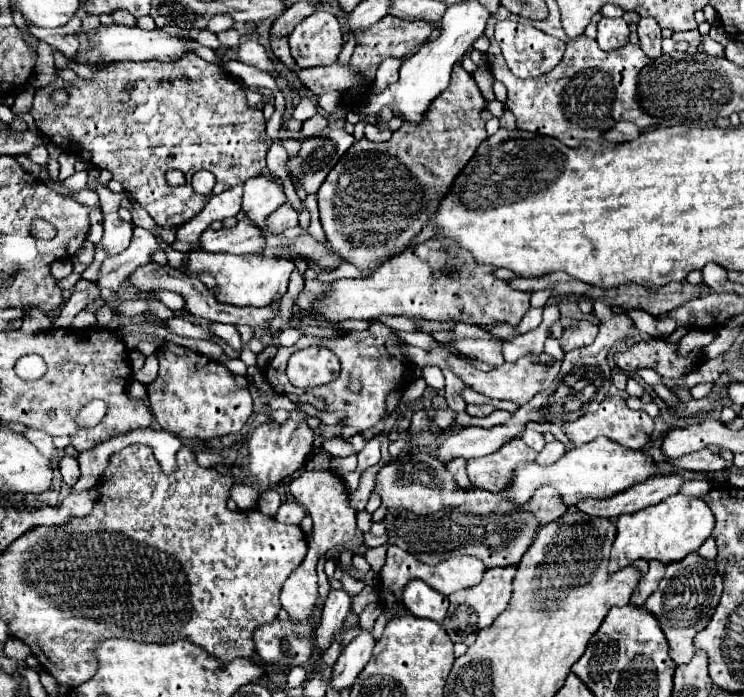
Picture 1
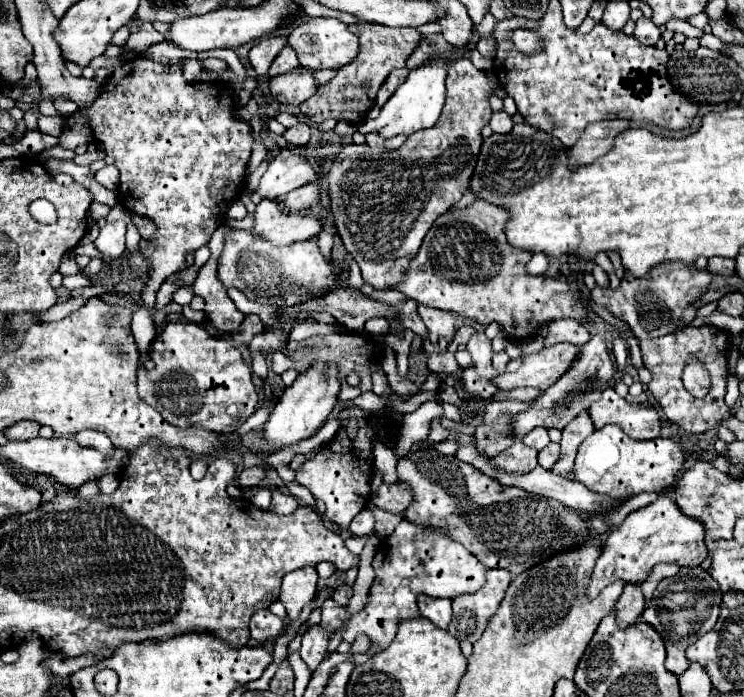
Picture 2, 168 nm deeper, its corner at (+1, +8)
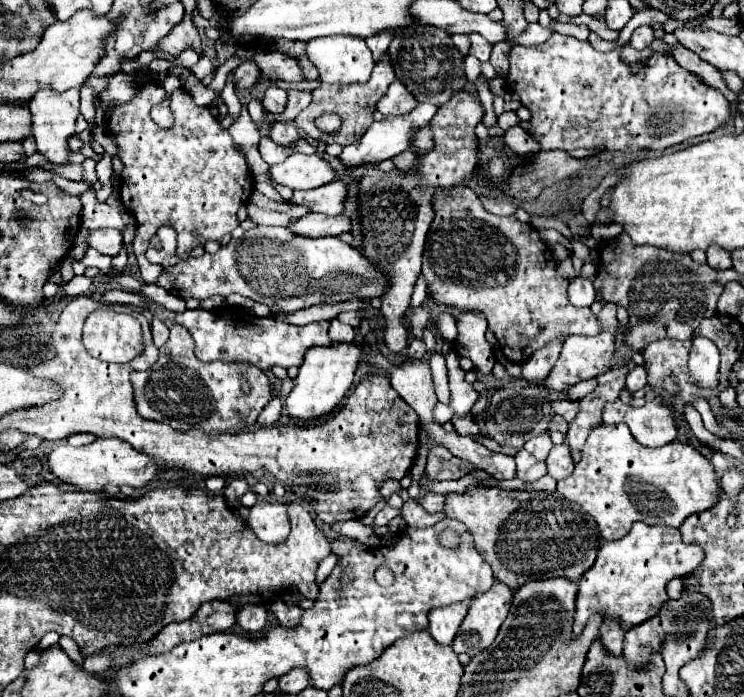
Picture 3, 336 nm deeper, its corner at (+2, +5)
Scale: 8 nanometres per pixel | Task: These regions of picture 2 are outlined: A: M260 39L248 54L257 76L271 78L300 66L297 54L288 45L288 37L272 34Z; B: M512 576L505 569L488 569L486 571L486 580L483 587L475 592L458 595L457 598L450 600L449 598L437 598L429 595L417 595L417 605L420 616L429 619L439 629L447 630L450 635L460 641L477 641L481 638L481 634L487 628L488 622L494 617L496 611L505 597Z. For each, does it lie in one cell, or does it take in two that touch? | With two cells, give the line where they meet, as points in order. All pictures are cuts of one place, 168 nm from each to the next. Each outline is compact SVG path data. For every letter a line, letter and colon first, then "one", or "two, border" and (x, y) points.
A: two, border (287, 44), (268, 66), (267, 76)
B: two, border (452, 600), (451, 617), (447, 629)

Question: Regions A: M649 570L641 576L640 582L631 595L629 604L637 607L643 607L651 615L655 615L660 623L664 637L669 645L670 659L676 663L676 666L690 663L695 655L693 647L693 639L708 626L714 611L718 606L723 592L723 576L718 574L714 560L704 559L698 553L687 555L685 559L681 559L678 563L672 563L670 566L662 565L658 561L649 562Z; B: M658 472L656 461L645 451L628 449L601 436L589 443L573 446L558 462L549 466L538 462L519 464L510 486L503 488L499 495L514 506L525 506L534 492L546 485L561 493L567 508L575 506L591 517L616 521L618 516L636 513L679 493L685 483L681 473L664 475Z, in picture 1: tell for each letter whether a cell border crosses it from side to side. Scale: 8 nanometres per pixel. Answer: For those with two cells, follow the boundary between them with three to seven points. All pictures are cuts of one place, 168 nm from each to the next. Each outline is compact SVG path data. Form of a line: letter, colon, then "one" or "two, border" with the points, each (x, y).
A: two, border (667, 566), (657, 589), (645, 600), (643, 606)
B: two, border (659, 474), (637, 482), (612, 496), (583, 498), (574, 505)

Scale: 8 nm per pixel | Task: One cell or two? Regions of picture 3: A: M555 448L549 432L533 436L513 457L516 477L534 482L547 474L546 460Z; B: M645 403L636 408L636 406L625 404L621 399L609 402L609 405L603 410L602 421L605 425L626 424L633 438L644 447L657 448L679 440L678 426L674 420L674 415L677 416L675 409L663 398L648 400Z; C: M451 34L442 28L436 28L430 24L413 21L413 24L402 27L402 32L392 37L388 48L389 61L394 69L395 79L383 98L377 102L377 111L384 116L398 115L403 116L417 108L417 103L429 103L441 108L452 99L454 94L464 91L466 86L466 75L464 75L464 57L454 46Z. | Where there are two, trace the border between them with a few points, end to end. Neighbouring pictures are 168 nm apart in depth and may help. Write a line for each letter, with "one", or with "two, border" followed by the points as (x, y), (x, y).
A: two, border (522, 447), (537, 459), (544, 461)
B: one
C: two, border (395, 79), (405, 87), (417, 102)

